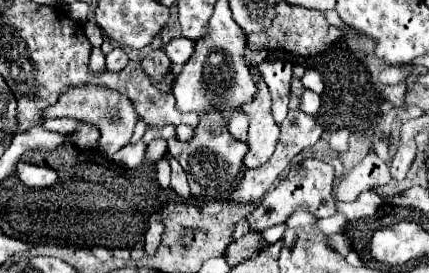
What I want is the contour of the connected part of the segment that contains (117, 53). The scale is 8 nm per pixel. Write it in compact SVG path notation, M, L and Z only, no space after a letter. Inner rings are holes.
M115 47L115 49L107 55L107 69L109 69L109 71L121 71L121 69L127 65L127 61L129 61L129 57L127 57L125 49Z

